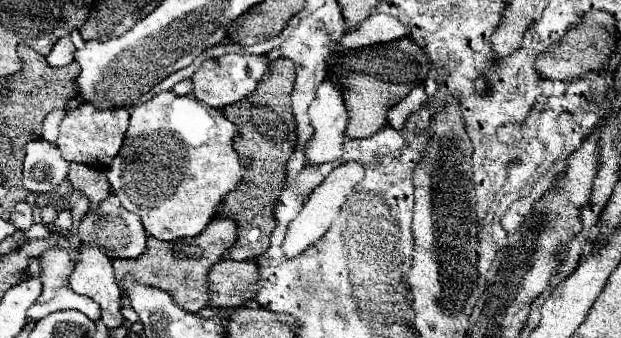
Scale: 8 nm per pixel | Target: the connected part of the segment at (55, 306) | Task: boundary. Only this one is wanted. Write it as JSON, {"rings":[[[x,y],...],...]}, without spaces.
{"rings":[[[61,247],[45,249],[39,255],[39,267],[41,267],[39,281],[41,281],[43,289],[41,289],[41,295],[37,297],[35,305],[29,307],[27,321],[39,321],[41,317],[45,317],[45,315],[49,315],[53,311],[61,311],[61,309],[77,309],[77,311],[85,313],[89,319],[93,319],[93,321],[97,321],[101,317],[101,307],[93,299],[89,299],[85,295],[77,295],[75,291],[71,291],[67,279],[69,279],[71,271],[73,271],[73,259],[71,259],[71,255],[69,255],[67,249],[61,249]]]}

